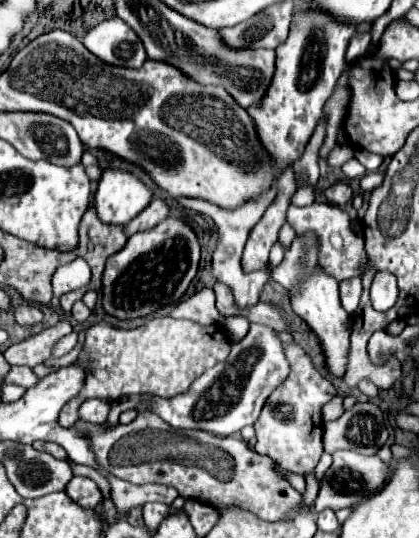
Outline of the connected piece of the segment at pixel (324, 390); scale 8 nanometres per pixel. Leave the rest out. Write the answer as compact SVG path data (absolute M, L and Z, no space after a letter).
M285 344L285 356L291 364L291 372L287 380L273 390L273 394L265 402L265 408L261 410L261 416L255 422L255 450L273 458L283 470L307 476L309 472L313 472L323 454L321 406L335 398L337 390L319 370L315 370L311 358L301 346Z

